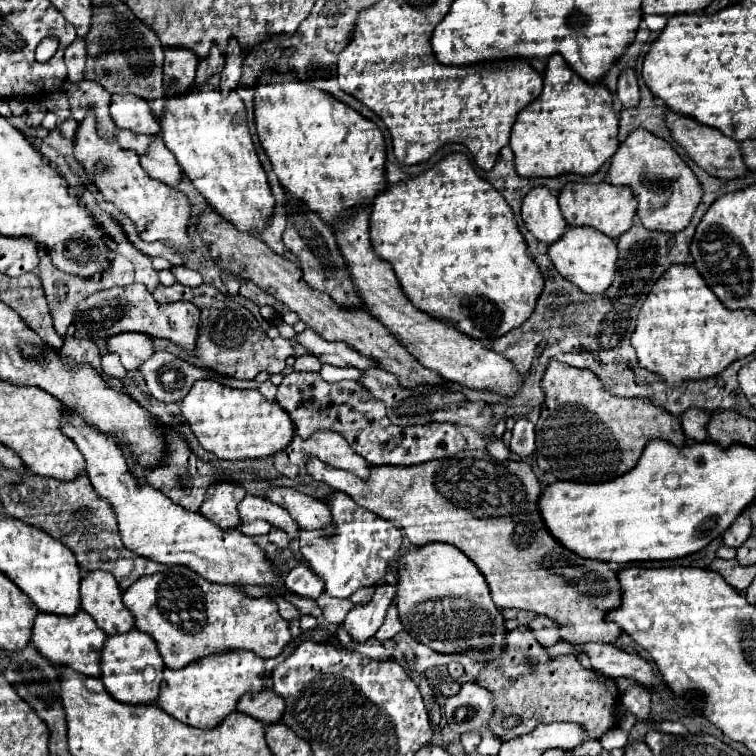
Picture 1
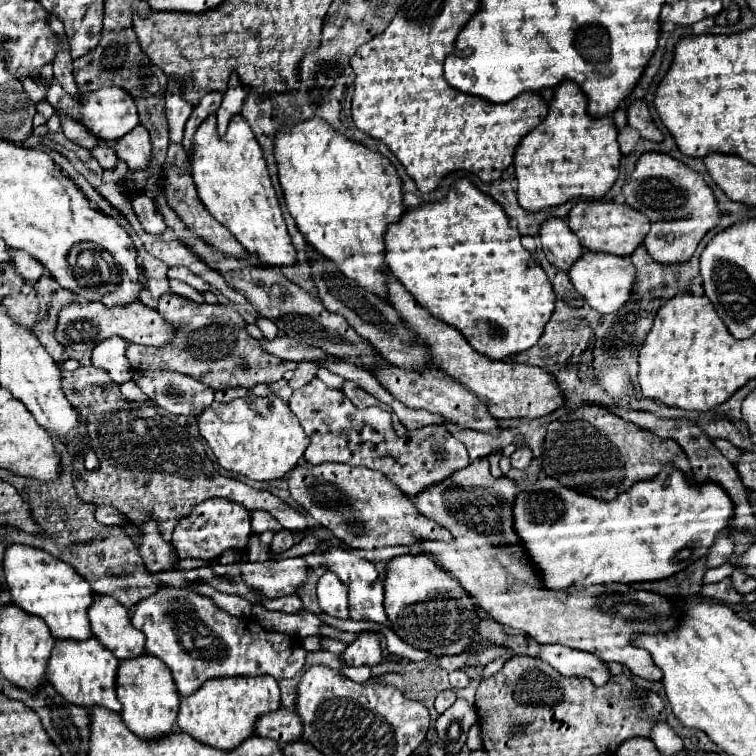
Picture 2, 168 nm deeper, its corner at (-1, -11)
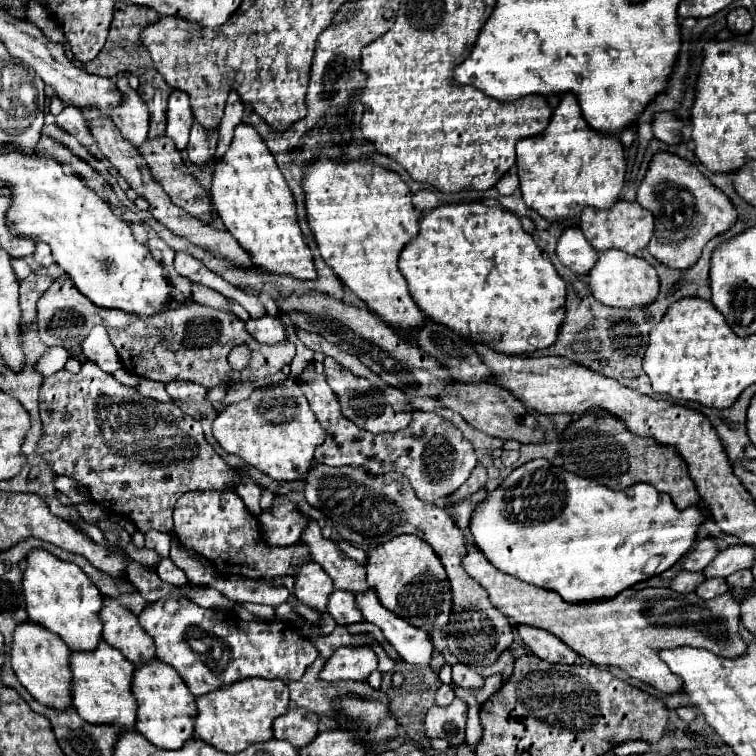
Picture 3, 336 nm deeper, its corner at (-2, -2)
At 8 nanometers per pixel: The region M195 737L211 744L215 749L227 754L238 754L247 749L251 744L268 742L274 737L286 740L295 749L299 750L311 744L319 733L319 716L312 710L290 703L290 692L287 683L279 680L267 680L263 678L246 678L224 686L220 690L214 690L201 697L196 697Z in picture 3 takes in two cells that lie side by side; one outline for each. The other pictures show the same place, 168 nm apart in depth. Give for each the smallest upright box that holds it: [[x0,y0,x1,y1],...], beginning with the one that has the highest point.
[[195,678,290,754],[273,704,319,750]]

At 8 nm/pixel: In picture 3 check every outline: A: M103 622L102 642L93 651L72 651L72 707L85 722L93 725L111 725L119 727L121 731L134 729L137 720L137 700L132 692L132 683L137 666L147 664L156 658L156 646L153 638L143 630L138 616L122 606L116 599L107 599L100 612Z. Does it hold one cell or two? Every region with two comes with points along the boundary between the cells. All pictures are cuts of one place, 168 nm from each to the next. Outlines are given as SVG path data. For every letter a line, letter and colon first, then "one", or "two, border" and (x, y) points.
A: two, border (102, 641), (104, 640), (118, 649), (136, 666)

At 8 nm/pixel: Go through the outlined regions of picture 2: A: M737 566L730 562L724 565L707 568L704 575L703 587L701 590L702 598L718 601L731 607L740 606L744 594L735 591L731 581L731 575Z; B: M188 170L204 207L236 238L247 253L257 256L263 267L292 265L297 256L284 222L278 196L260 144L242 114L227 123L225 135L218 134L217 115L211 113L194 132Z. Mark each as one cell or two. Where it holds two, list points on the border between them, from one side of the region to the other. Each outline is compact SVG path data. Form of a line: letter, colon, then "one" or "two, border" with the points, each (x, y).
A: two, border (730, 577), (727, 576), (715, 582), (703, 584)
B: one

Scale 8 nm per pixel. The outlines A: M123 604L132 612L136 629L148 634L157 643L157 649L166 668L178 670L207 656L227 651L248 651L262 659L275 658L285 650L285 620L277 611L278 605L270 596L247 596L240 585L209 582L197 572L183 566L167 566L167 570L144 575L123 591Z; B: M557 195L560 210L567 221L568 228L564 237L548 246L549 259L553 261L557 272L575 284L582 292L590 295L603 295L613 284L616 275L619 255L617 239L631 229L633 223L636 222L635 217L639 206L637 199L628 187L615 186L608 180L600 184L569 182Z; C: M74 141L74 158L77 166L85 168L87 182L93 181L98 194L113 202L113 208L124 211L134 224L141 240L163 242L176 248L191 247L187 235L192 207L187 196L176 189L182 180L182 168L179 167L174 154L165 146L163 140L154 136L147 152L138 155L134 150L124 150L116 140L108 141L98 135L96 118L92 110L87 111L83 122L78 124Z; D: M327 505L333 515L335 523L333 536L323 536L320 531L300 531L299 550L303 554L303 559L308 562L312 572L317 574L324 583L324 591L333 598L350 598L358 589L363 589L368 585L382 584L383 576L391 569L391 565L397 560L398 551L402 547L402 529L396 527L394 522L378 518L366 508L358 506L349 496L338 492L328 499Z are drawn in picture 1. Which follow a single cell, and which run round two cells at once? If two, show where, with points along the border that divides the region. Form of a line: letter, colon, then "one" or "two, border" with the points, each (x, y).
A: one
B: two, border (568, 227), (570, 225), (589, 226), (616, 240)
C: two, border (140, 155), (140, 165), (154, 179), (158, 179), (175, 188)
D: one

